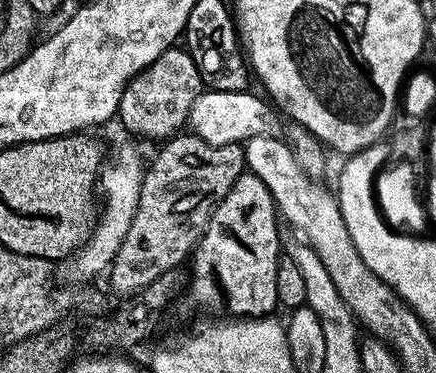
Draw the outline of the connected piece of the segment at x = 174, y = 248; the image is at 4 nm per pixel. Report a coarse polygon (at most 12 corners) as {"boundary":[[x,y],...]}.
{"boundary":[[192,133],[148,162],[107,270],[136,295],[180,268],[247,167]]}

